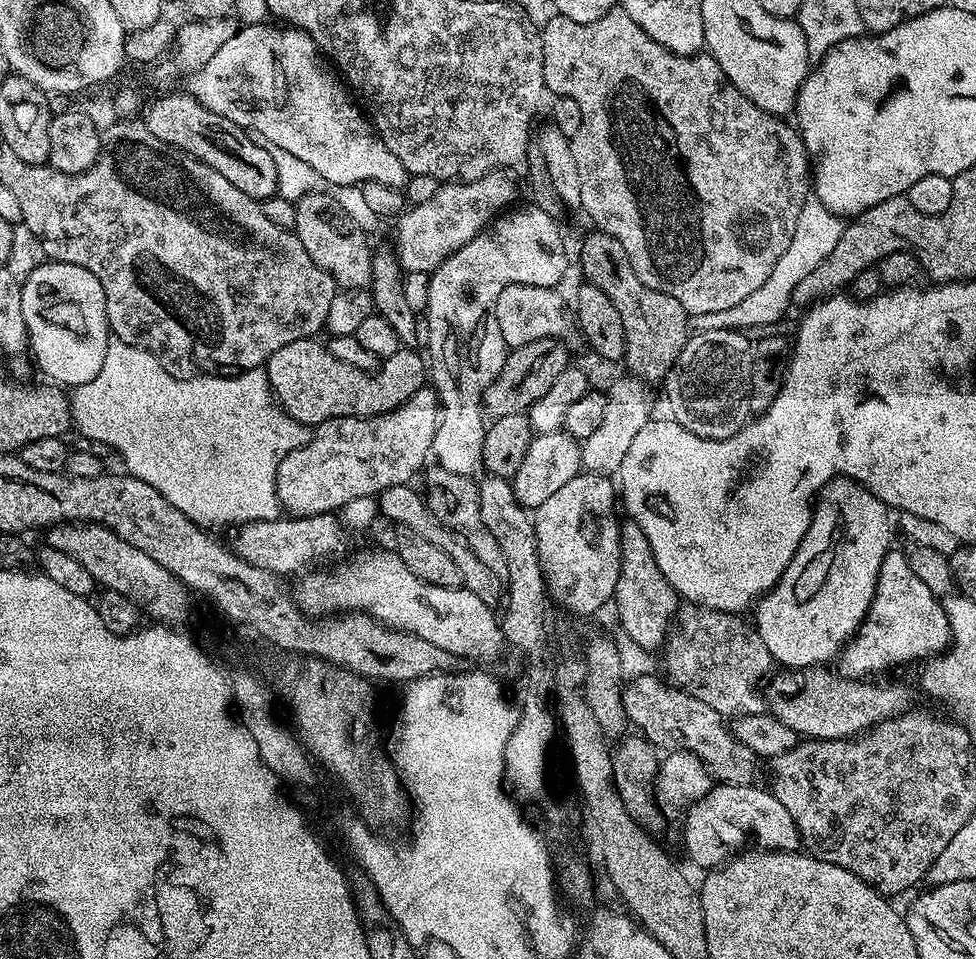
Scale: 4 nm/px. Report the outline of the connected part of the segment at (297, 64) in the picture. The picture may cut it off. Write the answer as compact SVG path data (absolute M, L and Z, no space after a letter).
M263 22L241 27L234 38L230 38L230 42L226 42L226 46L214 54L214 58L206 62L206 66L187 77L186 88L190 95L214 114L230 118L230 122L240 128L253 128L266 134L274 145L302 158L317 172L321 181L329 180L332 186L361 185L367 180L373 180L384 183L388 188L403 189L410 173L402 166L402 162L398 162L398 158L394 158L394 154L390 154L390 150L386 150L361 105L350 95L345 81L326 63L308 33L291 26L281 29L267 26Z

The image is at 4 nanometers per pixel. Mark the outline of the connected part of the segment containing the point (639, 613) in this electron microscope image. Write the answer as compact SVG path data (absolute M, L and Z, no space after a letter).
M624 522L620 525L620 569L618 570L618 584L616 586L616 594L614 597L614 604L616 603L616 616L620 619L620 625L618 625L619 631L625 632L634 638L638 645L651 650L656 650L661 647L668 640L670 635L670 628L668 623L673 623L674 617L678 611L678 597L675 590L670 586L670 582L666 582L666 578L662 574L662 570L658 570L658 562L654 562L654 554L650 550L650 542L646 542L646 534L642 534L642 530L634 522Z

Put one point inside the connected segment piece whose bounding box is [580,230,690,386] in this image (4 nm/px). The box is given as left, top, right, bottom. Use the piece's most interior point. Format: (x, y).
(657, 327)

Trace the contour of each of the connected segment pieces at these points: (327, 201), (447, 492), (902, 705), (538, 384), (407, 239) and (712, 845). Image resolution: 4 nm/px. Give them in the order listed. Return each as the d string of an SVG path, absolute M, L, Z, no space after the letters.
M320 190L305 194L296 205L296 237L306 246L306 254L325 268L332 279L344 290L364 290L372 283L372 257L374 248L368 245L369 237L354 224L340 208L332 194L323 196Z
M435 462L429 463L423 469L423 476L424 488L422 487L422 495L428 505L428 509L447 528L451 528L457 536L461 536L468 543L470 550L474 550L474 554L478 554L478 559L482 562L482 566L490 569L497 578L503 577L506 572L506 565L502 550L498 546L498 538L494 538L494 534L490 534L490 530L486 530L486 522L482 522L479 483L473 477L466 474L454 474Z
M828 666L780 670L772 678L767 681L767 707L800 738L847 740L913 707L912 692L904 684L868 684L872 682L848 680Z
M549 339L532 341L528 345L511 349L498 378L494 378L494 382L490 382L490 386L484 391L485 413L492 418L505 416L524 412L534 402L538 402L542 394L546 394L546 390L550 390L550 386L558 382L558 374L569 367L568 352L560 344L559 339Z
M504 170L488 172L482 178L467 182L444 182L439 185L437 193L421 204L411 205L397 219L396 245L394 251L401 268L405 272L435 272L436 268L448 256L456 256L461 248L465 248L483 228L487 228L497 216L505 210L511 209L517 203L516 184L509 173Z
M722 784L714 787L694 804L687 805L688 817L684 820L684 848L688 856L703 870L719 868L721 864L732 859L733 856L748 850L763 850L765 852L794 852L801 847L800 831L790 818L786 806L778 802L778 798L767 787L756 788L750 784Z

